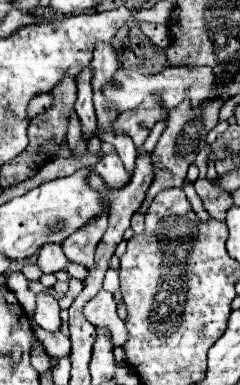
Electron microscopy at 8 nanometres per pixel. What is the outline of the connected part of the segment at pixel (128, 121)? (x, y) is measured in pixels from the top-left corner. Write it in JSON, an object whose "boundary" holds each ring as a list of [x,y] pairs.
{"boundary":[[[145,100],[145,104],[141,104],[141,108],[135,108],[133,112],[121,112],[117,120],[111,122],[111,132],[127,134],[135,142],[135,146],[141,146],[149,136],[153,124],[163,118],[167,118],[167,110],[157,108],[157,100]]]}

